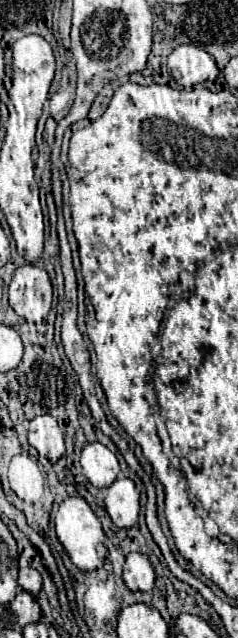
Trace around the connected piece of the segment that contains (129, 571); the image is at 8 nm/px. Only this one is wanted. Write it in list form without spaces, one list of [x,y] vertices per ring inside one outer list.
[[[131,552],[127,556],[125,568],[123,568],[123,580],[129,590],[149,592],[155,584],[155,570],[153,570],[149,558],[141,552]]]

